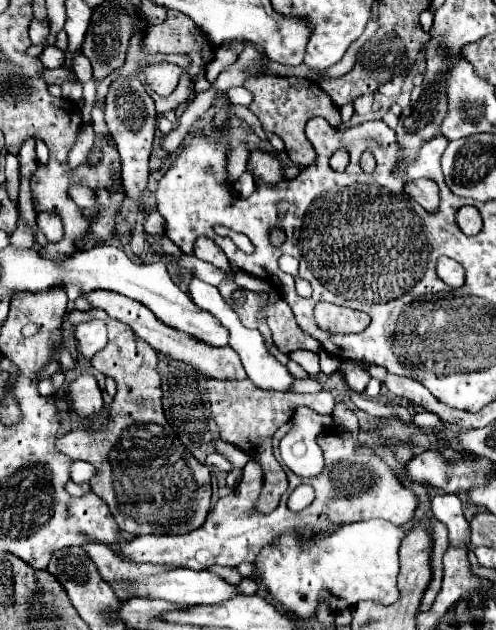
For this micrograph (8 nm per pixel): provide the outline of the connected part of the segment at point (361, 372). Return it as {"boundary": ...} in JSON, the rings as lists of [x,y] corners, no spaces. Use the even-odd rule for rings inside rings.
{"boundary":[[[343,361],[341,363],[341,371],[345,373],[347,385],[349,385],[351,391],[363,393],[367,383],[371,381],[371,375],[367,373],[367,369],[361,363],[357,363],[357,361]]]}

